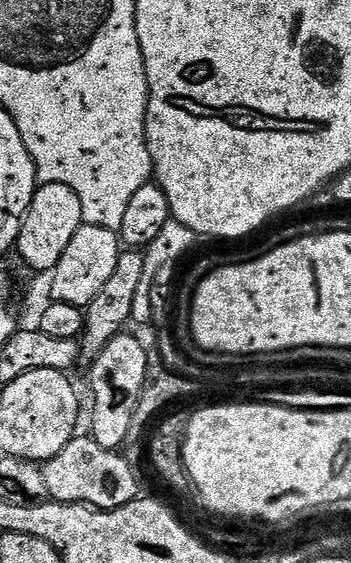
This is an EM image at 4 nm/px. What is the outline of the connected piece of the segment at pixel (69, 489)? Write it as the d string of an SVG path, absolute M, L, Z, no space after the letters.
M73 436L66 444L66 448L58 452L58 456L43 463L42 469L46 476L48 498L53 502L79 502L98 510L117 510L136 501L138 497L136 474L132 471L131 464L123 458L123 453L102 448L102 444L98 444L91 436L80 437Z

